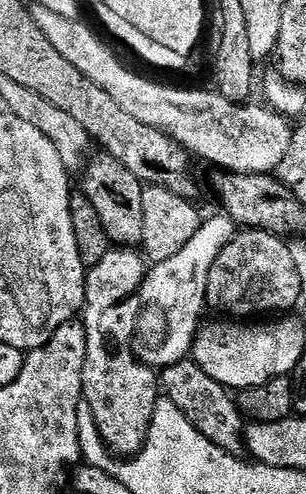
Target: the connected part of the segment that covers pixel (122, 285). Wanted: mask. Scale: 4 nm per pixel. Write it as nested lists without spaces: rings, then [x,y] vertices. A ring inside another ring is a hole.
[[[110,249],[93,264],[85,274],[86,283],[86,309],[82,322],[86,333],[86,353],[84,354],[83,371],[80,374],[81,396],[86,407],[95,414],[94,421],[103,441],[120,457],[131,457],[139,454],[143,448],[148,426],[153,413],[154,404],[158,398],[158,387],[152,383],[147,383],[150,375],[136,363],[134,351],[131,348],[134,339],[136,323],[132,319],[104,319],[106,313],[118,306],[124,299],[139,292],[146,274],[145,260],[130,249]],[[110,345],[118,347],[119,351],[111,351]]]

